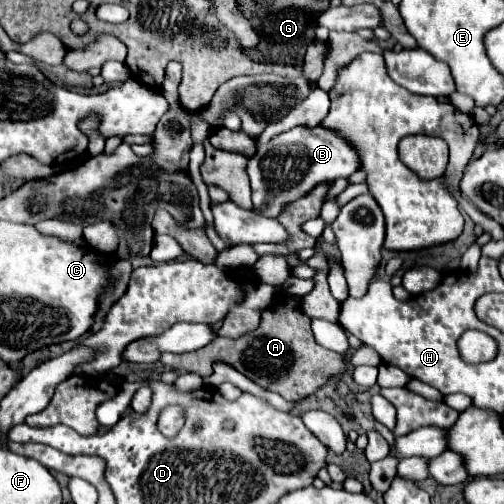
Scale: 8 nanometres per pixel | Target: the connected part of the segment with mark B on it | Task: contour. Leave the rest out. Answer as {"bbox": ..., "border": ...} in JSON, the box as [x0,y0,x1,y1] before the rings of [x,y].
{"bbox":[247,127,357,219],"border":[[[295,127],[293,131],[285,131],[273,137],[269,145],[257,149],[257,155],[249,159],[247,165],[253,189],[253,209],[265,217],[277,219],[289,203],[305,197],[313,187],[355,173],[355,155],[357,153],[343,139],[337,139],[337,135],[325,131],[323,127]]]}

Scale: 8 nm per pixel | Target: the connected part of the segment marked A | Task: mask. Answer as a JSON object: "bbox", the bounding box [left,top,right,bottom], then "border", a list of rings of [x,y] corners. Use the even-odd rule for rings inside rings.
{"bbox":[161,297,345,401],"border":[[[281,297],[275,311],[265,311],[261,317],[261,323],[257,329],[237,337],[217,337],[213,343],[205,345],[203,349],[197,349],[193,353],[161,353],[161,363],[165,367],[171,367],[175,371],[185,373],[197,373],[201,377],[209,377],[213,373],[213,365],[217,361],[223,361],[255,381],[259,387],[269,389],[273,393],[279,393],[285,401],[299,401],[311,393],[315,393],[319,387],[327,383],[329,377],[337,377],[343,373],[345,365],[341,361],[341,355],[335,351],[329,351],[321,347],[311,333],[311,319],[301,311],[299,297]]]}

